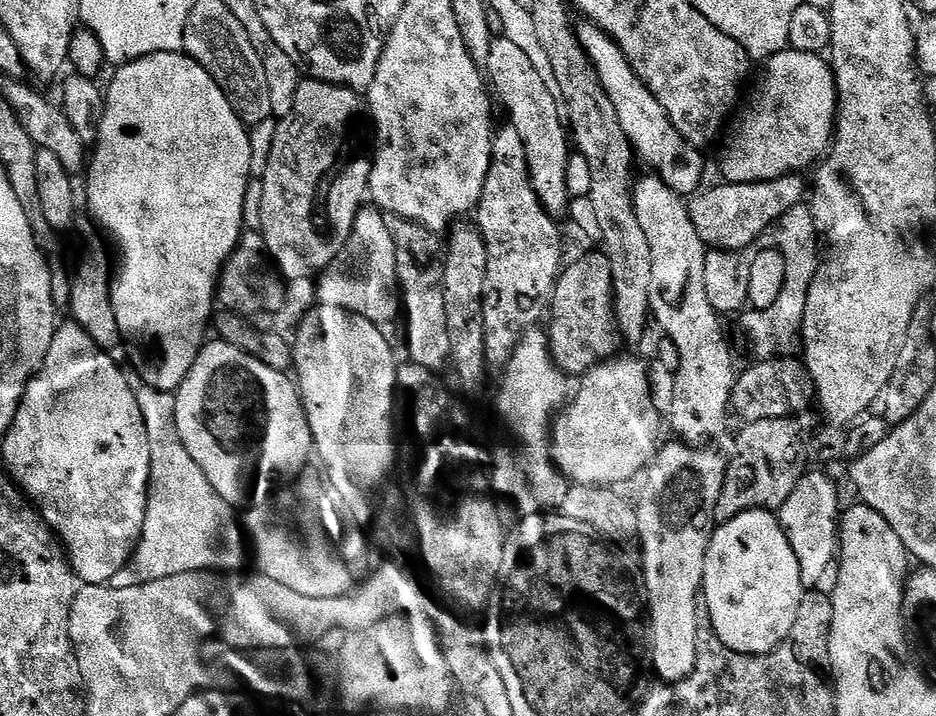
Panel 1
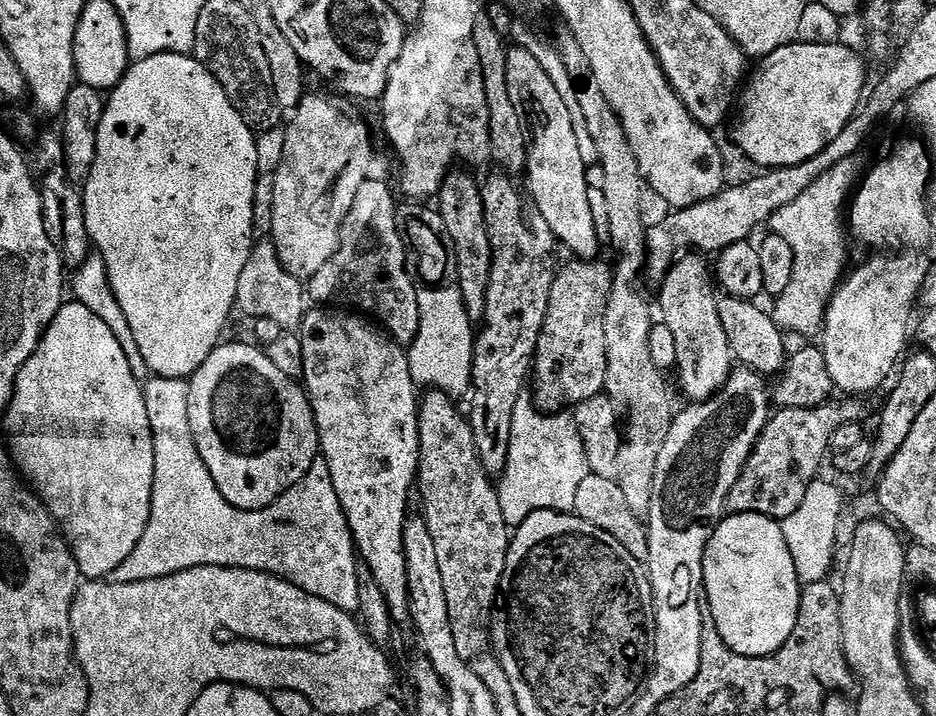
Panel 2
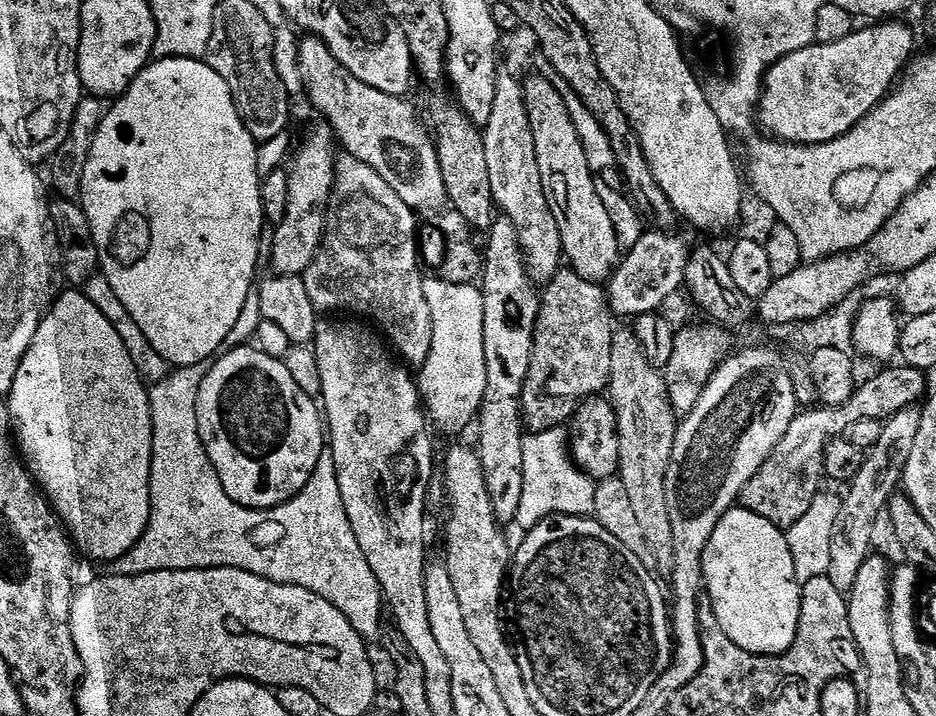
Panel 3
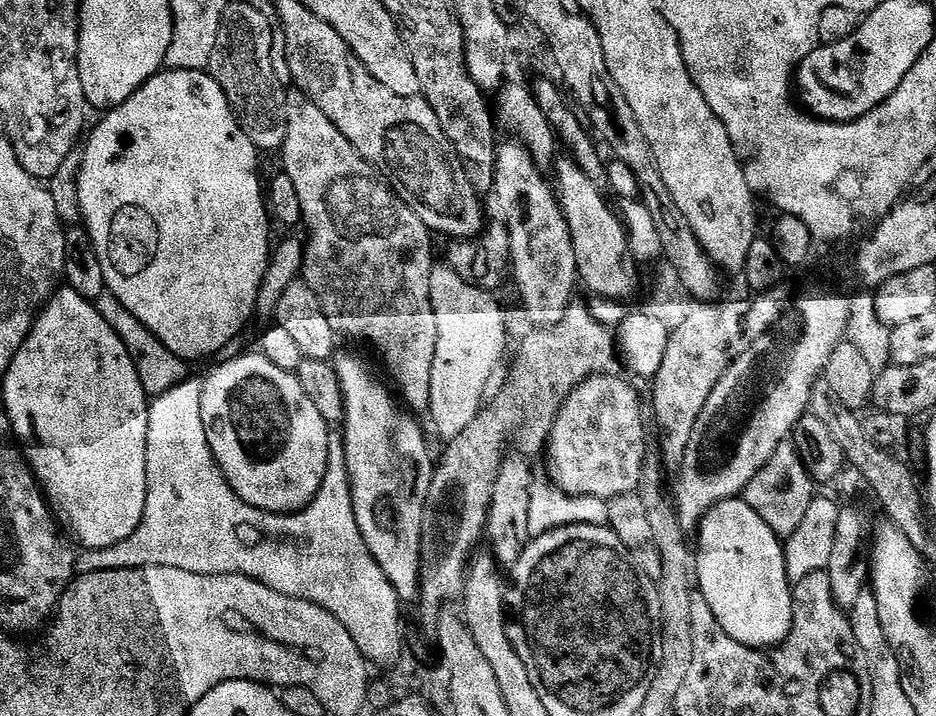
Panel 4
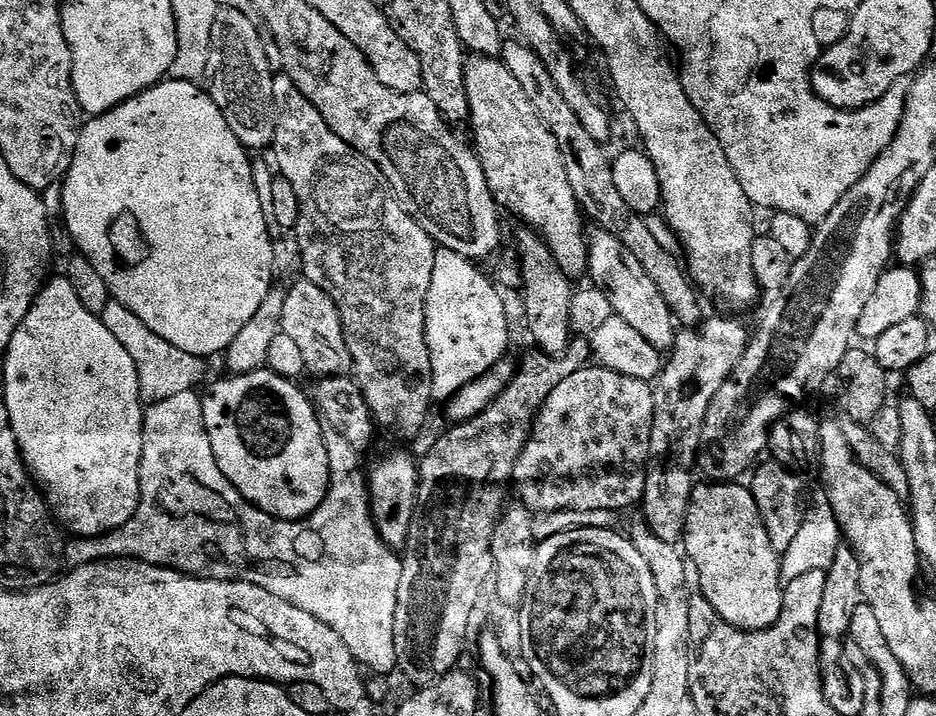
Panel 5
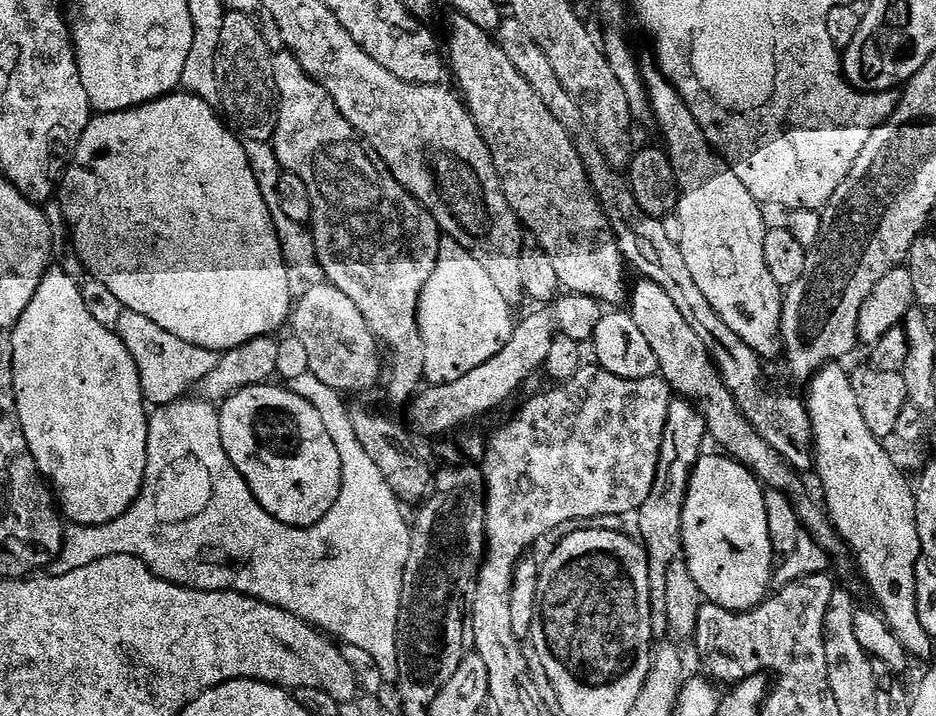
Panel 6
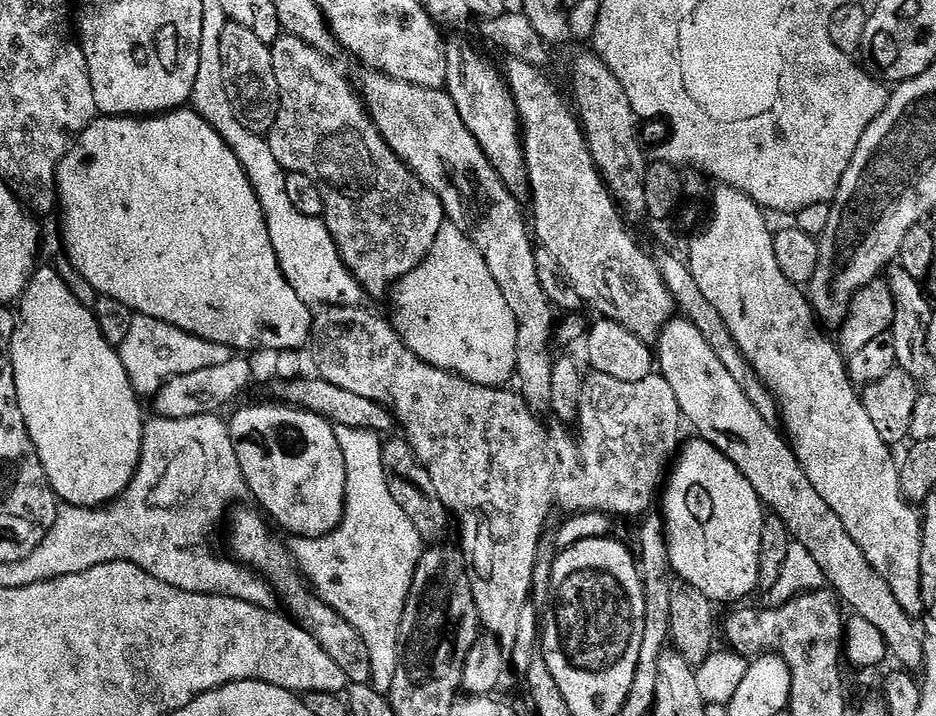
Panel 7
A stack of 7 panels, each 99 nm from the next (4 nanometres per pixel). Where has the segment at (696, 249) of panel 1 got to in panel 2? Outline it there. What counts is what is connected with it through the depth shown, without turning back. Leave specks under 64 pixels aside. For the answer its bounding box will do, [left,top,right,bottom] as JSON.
[659,254,734,402]

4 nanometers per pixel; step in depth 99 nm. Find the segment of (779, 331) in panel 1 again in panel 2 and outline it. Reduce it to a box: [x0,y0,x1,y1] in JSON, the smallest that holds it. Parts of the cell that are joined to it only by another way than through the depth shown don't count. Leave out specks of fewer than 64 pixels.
[770,162,854,336]

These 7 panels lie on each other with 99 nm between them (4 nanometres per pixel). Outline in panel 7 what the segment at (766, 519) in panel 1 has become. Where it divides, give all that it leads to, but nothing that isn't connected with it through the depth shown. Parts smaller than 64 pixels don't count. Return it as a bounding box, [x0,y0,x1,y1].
[662,438,766,604]

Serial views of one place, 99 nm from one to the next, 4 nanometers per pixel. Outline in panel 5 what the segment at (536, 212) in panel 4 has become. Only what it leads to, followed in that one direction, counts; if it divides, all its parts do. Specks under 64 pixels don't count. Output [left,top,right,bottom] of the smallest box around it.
[518,230,574,356]

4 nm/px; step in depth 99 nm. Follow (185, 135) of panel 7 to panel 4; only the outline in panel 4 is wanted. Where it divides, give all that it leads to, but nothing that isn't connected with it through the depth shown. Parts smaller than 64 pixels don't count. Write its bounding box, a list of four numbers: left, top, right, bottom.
[77,70,274,361]

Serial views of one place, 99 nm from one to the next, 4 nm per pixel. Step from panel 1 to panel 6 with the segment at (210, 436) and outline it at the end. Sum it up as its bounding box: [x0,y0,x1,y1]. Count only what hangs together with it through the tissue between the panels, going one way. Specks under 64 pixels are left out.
[218,382,344,528]

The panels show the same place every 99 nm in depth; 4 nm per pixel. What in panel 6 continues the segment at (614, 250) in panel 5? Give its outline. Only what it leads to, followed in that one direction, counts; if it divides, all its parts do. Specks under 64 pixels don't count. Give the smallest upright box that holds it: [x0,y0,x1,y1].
[630,278,797,493]

